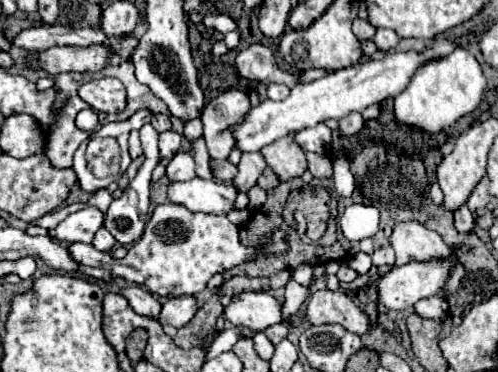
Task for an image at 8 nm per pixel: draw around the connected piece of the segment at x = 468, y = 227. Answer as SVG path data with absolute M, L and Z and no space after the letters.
M463 205L459 211L455 211L455 229L459 233L469 233L475 229L475 221L473 221L473 215L467 209L467 205Z

